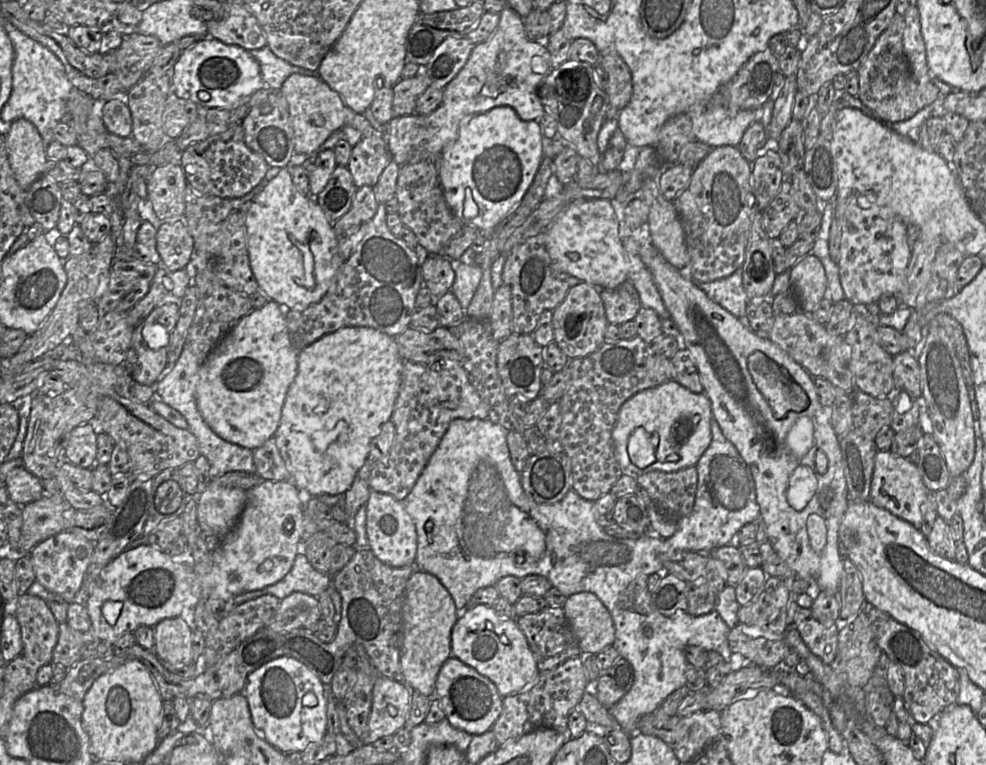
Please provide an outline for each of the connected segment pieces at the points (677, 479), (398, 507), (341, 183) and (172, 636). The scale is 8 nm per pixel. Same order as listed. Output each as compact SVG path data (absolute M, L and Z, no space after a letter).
M695 466L673 472L653 470L636 477L651 498L651 504L664 517L679 522L694 507L698 474Z
M370 491L365 506L369 549L376 558L393 568L415 565L418 546L416 527L402 503L391 495Z
M337 165L324 189L317 195L317 203L329 221L335 222L351 209L356 189L347 166Z
M181 617L166 618L154 627L154 653L170 672L193 664L192 630Z

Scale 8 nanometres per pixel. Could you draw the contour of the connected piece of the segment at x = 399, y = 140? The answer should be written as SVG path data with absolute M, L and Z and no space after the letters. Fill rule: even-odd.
M507 1L499 15L500 21L494 33L488 40L474 45L463 68L444 88L442 103L434 112L390 120L385 138L391 158L397 164L431 161L457 139L460 122L465 117L488 112L494 107L510 106L523 121L538 121L542 116L545 109L541 103L541 89L553 69L550 53L544 43L526 37L523 18L509 7ZM534 56L543 59L546 72L533 72L531 62Z

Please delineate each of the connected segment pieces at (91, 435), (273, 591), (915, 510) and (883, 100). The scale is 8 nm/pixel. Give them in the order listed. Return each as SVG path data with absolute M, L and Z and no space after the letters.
M81 424L68 435L64 459L81 468L92 469L96 463L97 435L90 424Z
M300 551L291 570L277 583L261 590L245 592L234 597L236 605L263 595L273 595L280 600L295 592L301 592L318 598L332 586L333 576L328 576L316 570Z
M878 450L874 459L874 470L870 486L870 501L897 518L920 529L923 521L922 508L929 490L924 485L917 466L907 458L894 454L891 450Z
M896 13L857 70L859 77L857 97L885 123L907 120L942 97L931 79L919 82L914 77L903 49L904 28L904 16Z

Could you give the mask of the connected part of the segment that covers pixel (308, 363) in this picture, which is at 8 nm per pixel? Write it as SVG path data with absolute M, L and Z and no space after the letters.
M343 327L333 333L326 334L311 345L298 352L298 370L290 385L282 407L279 426L274 434L276 445L286 468L291 474L291 481L305 494L318 497L323 494L345 494L351 487L359 469L365 463L370 450L371 440L379 435L381 427L390 420L395 401L401 385L403 360L399 355L394 338L370 327Z

